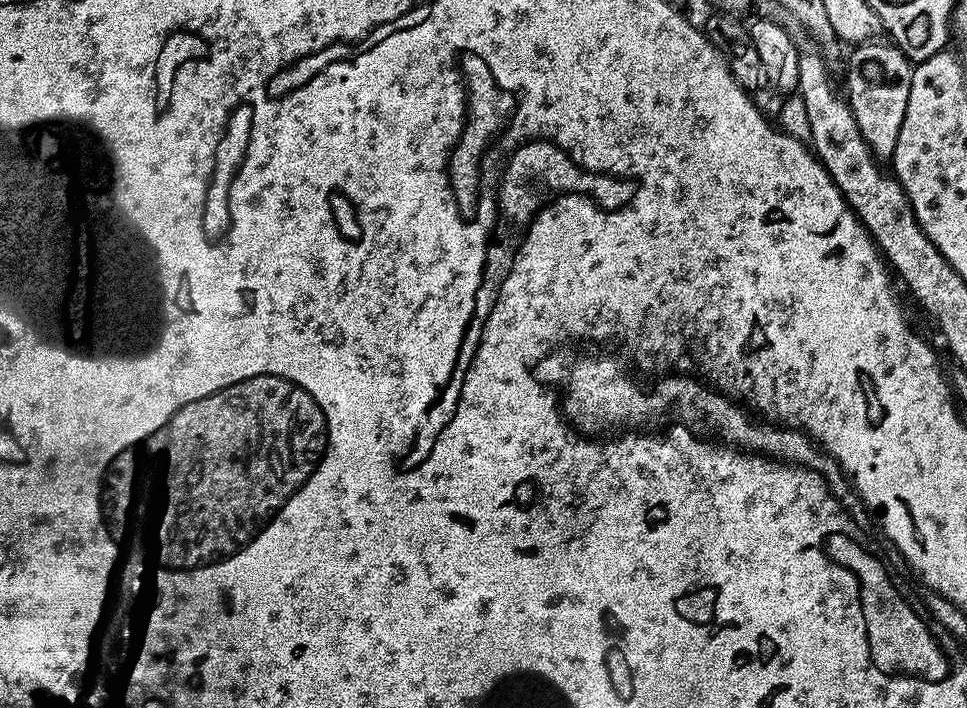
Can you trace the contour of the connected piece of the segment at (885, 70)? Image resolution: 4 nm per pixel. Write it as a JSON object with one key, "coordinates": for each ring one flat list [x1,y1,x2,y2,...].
{"coordinates":[[877,38,866,44,855,45,848,56,848,88,846,99,854,110,854,120,862,130,862,136,870,150,881,162,891,161,898,146,898,134,902,134,902,118,906,118,906,106,910,102,910,82,913,61,901,48]]}

